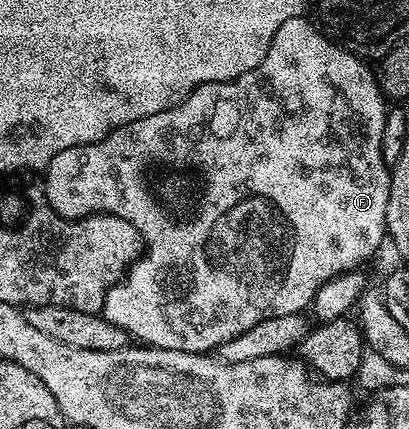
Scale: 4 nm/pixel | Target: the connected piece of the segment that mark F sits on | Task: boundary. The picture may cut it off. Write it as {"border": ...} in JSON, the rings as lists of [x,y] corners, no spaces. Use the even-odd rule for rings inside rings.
{"border":[[[302,17],[300,19],[283,21],[283,25],[279,25],[279,29],[275,33],[275,37],[263,57],[263,61],[253,71],[243,73],[238,79],[230,79],[227,83],[204,83],[202,87],[196,87],[179,105],[175,105],[163,113],[155,113],[151,117],[143,117],[139,121],[131,121],[131,125],[123,125],[119,129],[115,129],[105,139],[100,139],[94,143],[84,143],[78,147],[63,149],[59,153],[55,153],[55,157],[49,162],[48,167],[45,168],[43,172],[45,196],[51,205],[51,209],[55,209],[55,213],[59,213],[65,219],[82,219],[88,215],[100,214],[123,217],[123,221],[131,221],[137,226],[141,238],[145,240],[145,250],[141,258],[126,271],[125,277],[120,279],[109,290],[105,298],[105,310],[103,312],[105,319],[111,321],[111,325],[119,325],[119,329],[123,329],[129,334],[130,340],[136,341],[141,345],[162,347],[168,351],[186,351],[187,353],[195,353],[196,355],[216,352],[217,348],[227,341],[231,341],[231,337],[235,337],[239,333],[247,333],[247,329],[251,329],[251,325],[255,325],[267,317],[282,315],[283,313],[304,312],[312,304],[315,293],[319,293],[319,289],[323,289],[323,285],[327,285],[327,281],[331,281],[348,271],[364,268],[364,263],[380,249],[381,242],[386,242],[385,218],[387,217],[391,167],[390,164],[383,161],[383,149],[381,146],[383,145],[383,121],[385,120],[387,110],[387,100],[381,93],[381,84],[378,76],[375,74],[374,68],[372,71],[369,68],[372,66],[366,60],[360,59],[358,55],[352,55],[350,51],[344,51],[330,36],[323,35],[320,27],[314,25],[310,20],[309,24],[307,20],[308,18]]]}

